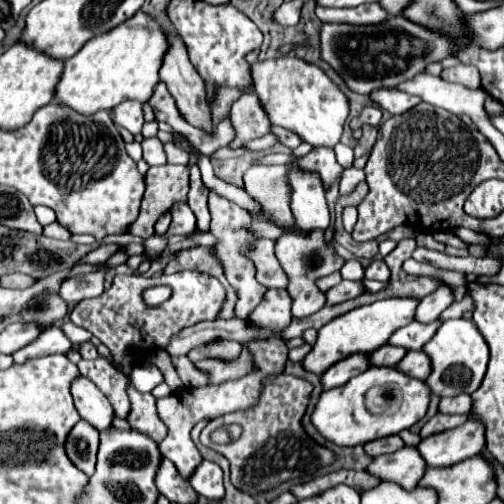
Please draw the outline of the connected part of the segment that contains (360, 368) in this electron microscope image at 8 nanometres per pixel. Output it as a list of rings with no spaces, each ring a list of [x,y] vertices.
[[[357,353],[357,355],[349,355],[341,361],[337,361],[335,365],[331,365],[323,375],[321,375],[321,387],[323,391],[333,389],[333,387],[341,387],[345,385],[351,377],[363,373],[365,369],[369,369],[369,357],[367,353]]]

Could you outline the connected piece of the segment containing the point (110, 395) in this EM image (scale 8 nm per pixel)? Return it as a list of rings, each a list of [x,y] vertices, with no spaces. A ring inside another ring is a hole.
[[[99,357],[97,361],[81,361],[77,367],[81,375],[93,381],[101,389],[101,393],[109,399],[109,403],[115,409],[115,415],[121,419],[127,419],[129,415],[127,377],[115,371],[103,357]]]

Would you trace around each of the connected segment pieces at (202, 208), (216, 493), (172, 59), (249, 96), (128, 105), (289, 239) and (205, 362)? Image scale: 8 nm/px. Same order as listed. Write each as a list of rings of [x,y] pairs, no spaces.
[[[191,167],[191,189],[189,189],[189,207],[197,217],[197,229],[201,233],[209,231],[209,209],[207,209],[207,193],[209,189],[201,181],[199,167]]]
[[[203,461],[191,477],[191,487],[209,501],[219,501],[225,495],[221,467],[213,461]]]
[[[165,31],[165,37],[169,41],[169,49],[165,51],[165,63],[161,63],[159,77],[161,77],[161,81],[165,81],[169,93],[173,95],[173,99],[177,103],[177,109],[181,111],[181,115],[191,125],[205,129],[205,131],[211,131],[213,125],[211,125],[211,109],[209,109],[209,103],[205,99],[205,83],[199,77],[199,73],[195,71],[195,67],[191,65],[189,57],[187,57],[187,49],[185,49],[183,41],[179,39],[179,35],[173,31]]]
[[[245,93],[233,103],[231,121],[235,127],[235,139],[227,145],[229,149],[239,149],[247,141],[263,137],[271,131],[271,121],[261,107],[257,93]]]
[[[123,101],[121,105],[117,105],[117,109],[111,109],[109,113],[111,113],[113,123],[117,127],[123,127],[123,129],[131,131],[133,135],[141,133],[143,111],[141,111],[141,103],[139,101]]]
[[[315,229],[311,231],[309,237],[303,235],[283,235],[277,239],[277,259],[281,261],[285,273],[289,275],[289,287],[287,293],[291,295],[293,301],[293,317],[309,317],[323,309],[325,305],[325,295],[315,287],[315,277],[339,271],[341,265],[345,263],[337,253],[331,251],[331,247],[323,239],[323,231]]]
[[[243,348],[239,358],[233,360],[222,360],[206,357],[195,363],[195,366],[208,374],[211,384],[219,384],[244,377],[252,371],[251,354]]]

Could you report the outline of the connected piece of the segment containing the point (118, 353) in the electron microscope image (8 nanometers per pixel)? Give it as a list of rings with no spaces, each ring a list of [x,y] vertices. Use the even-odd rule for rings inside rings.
[[[181,271],[181,273],[173,273],[173,275],[161,275],[159,279],[151,279],[151,277],[141,277],[141,287],[153,287],[153,285],[169,285],[173,287],[173,295],[169,301],[165,301],[159,307],[145,307],[141,305],[141,313],[137,313],[137,317],[133,317],[133,275],[117,275],[113,279],[111,289],[107,289],[103,295],[95,297],[95,299],[85,299],[81,303],[77,303],[71,311],[71,321],[87,331],[91,331],[115,357],[115,361],[119,361],[125,369],[125,375],[129,375],[131,369],[131,361],[133,355],[137,353],[151,353],[153,347],[165,347],[169,337],[177,331],[183,329],[183,325],[195,325],[201,319],[215,319],[215,315],[219,313],[223,299],[225,299],[225,291],[223,285],[205,275],[205,273],[197,273],[197,271]]]

